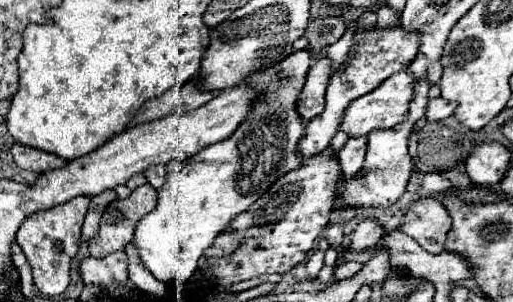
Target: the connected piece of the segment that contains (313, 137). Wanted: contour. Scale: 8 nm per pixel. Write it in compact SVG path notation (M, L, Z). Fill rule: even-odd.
M373 25L365 33L361 33L361 43L357 43L347 53L347 59L331 75L329 85L327 85L327 93L325 93L325 99L327 99L325 111L307 123L305 137L299 143L299 153L303 157L313 157L313 155L323 153L329 147L329 141L333 139L333 135L339 131L339 123L343 119L343 113L345 113L349 101L373 91L393 73L405 71L417 55L419 39L421 39L421 33L409 33L401 25L387 27L387 29L379 29L377 25Z

